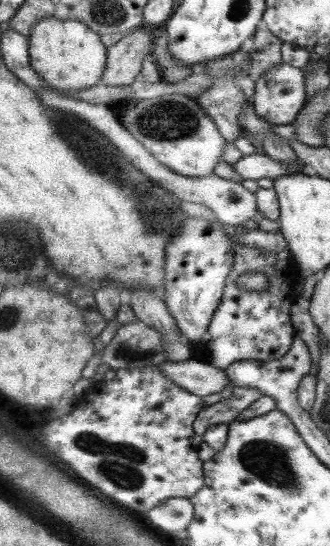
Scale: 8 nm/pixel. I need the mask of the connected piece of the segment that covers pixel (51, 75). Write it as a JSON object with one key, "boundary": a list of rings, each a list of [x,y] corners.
{"boundary":[[[46,17],[33,25],[28,38],[29,66],[55,91],[91,88],[106,69],[106,47],[88,26],[79,20]]]}

